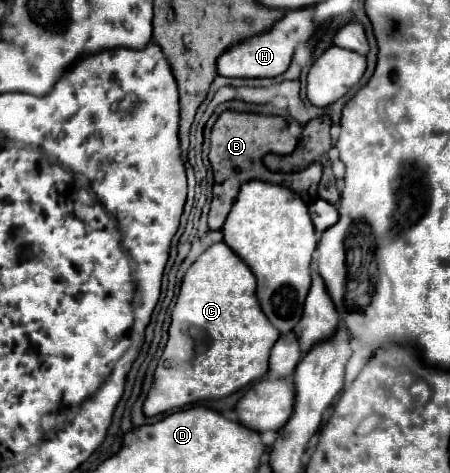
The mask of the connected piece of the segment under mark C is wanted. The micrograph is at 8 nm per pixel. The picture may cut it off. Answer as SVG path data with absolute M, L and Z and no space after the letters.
M225 242L209 246L187 270L168 334L153 388L143 404L145 416L183 408L189 402L223 398L263 378L269 368L269 352L279 338L255 298L253 272Z

